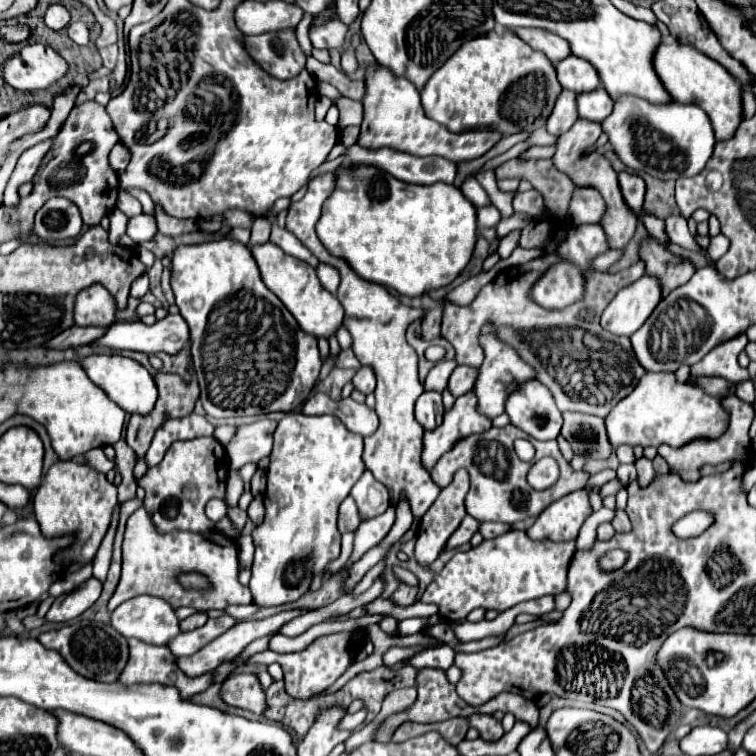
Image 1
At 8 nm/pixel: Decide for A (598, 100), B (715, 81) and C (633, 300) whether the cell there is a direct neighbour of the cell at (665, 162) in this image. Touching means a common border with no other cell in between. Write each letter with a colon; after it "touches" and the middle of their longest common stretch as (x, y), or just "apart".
A: touches (610, 113)
B: touches (703, 111)
C: apart

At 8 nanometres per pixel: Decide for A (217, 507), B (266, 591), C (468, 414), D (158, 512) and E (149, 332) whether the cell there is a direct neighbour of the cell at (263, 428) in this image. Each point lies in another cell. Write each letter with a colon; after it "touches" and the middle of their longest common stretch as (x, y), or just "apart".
A: apart
B: touches (272, 438)
C: apart
D: touches (226, 456)
E: apart

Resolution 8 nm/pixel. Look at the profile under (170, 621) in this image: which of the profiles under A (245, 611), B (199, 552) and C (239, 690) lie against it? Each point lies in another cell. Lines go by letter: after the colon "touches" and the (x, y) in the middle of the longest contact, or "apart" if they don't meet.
A: apart
B: touches (147, 595)
C: apart

